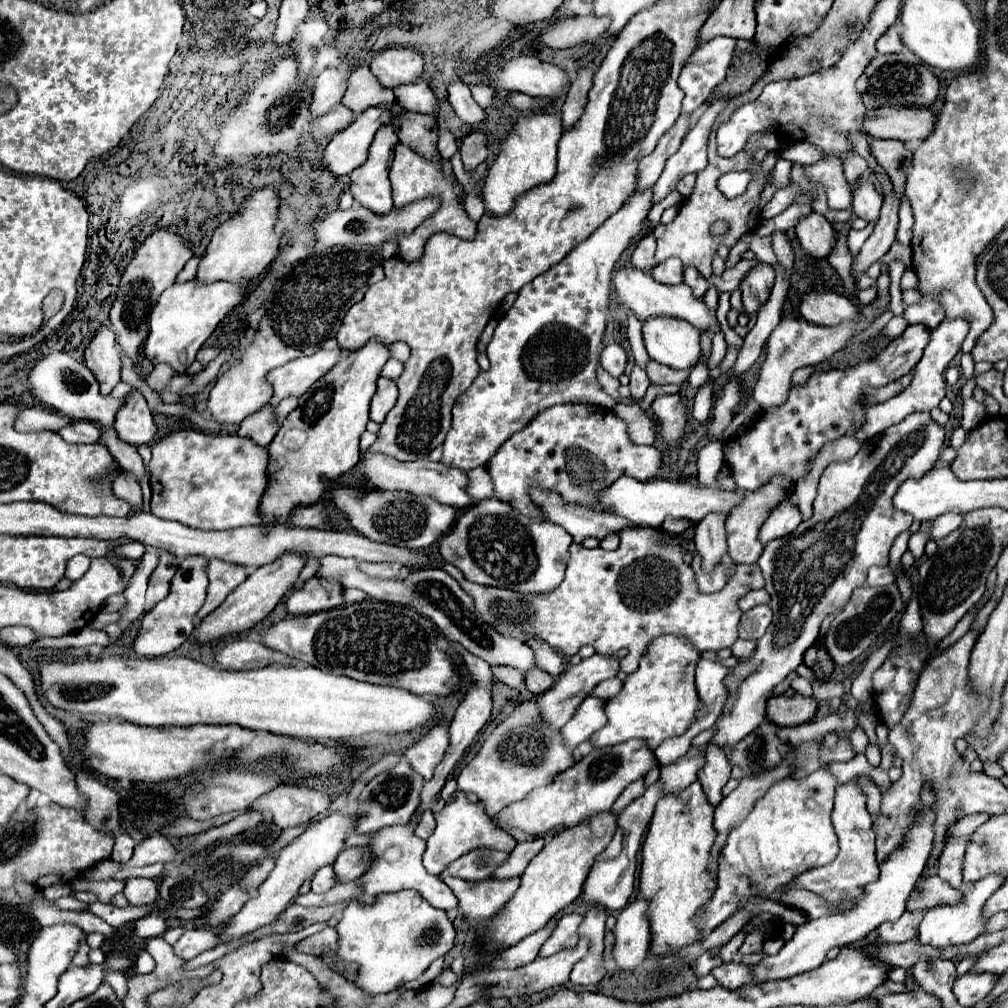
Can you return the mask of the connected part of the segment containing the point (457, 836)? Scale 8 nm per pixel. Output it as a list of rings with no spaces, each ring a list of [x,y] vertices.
[[[457,793],[455,801],[449,801],[441,811],[435,811],[433,815],[437,821],[437,829],[427,839],[427,849],[423,855],[423,865],[433,875],[443,873],[449,867],[449,863],[453,863],[457,857],[461,857],[463,853],[471,849],[491,847],[491,849],[501,849],[501,851],[513,851],[513,847],[517,845],[503,829],[499,829],[483,813],[483,807],[479,803],[469,803],[465,799],[465,793]]]

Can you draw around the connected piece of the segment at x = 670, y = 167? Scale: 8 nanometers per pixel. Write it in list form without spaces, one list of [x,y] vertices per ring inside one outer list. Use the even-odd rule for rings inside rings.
[[[719,97],[717,101],[713,101],[709,105],[709,109],[703,113],[703,117],[697,121],[697,125],[685,135],[681,147],[665,163],[665,169],[655,183],[653,201],[661,201],[669,191],[673,191],[683,175],[697,173],[707,165],[707,139],[709,139],[711,127],[729,101],[731,101],[731,97]]]

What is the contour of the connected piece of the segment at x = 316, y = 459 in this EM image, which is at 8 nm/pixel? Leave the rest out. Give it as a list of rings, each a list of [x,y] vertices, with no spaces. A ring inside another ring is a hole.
[[[369,339],[367,345],[345,355],[325,377],[321,377],[311,387],[311,395],[307,391],[299,397],[299,407],[285,417],[275,439],[267,447],[267,471],[271,475],[271,483],[261,501],[261,515],[265,519],[285,519],[297,503],[315,503],[323,497],[325,483],[335,481],[357,465],[359,437],[369,421],[369,403],[377,389],[375,385],[381,369],[389,357],[389,345]]]

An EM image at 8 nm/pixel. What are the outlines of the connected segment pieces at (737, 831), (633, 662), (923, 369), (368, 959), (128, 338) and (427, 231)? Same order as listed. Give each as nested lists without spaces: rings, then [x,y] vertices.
[[[829,767],[817,769],[801,779],[797,777],[787,777],[777,781],[775,785],[769,787],[769,791],[755,803],[755,807],[749,811],[749,815],[731,829],[727,837],[727,845],[723,849],[723,857],[729,865],[733,865],[739,873],[747,875],[755,885],[759,885],[759,893],[767,897],[767,893],[773,893],[779,885],[785,885],[799,873],[827,865],[829,861],[835,859],[835,853],[839,851],[837,847],[837,835],[833,831],[831,823],[831,811],[833,811],[833,797],[837,789],[837,779],[829,771]]]
[[[627,527],[619,531],[619,549],[605,551],[605,549],[588,549],[573,543],[569,547],[569,563],[565,569],[565,579],[559,587],[549,593],[517,593],[509,589],[477,585],[463,577],[459,569],[445,563],[443,569],[463,587],[467,595],[471,595],[475,609],[481,613],[483,621],[489,623],[499,635],[513,637],[523,643],[531,639],[541,639],[549,643],[555,651],[571,657],[583,645],[591,645],[599,655],[611,655],[619,649],[625,649],[627,655],[621,659],[621,669],[637,669],[639,659],[647,647],[647,643],[659,635],[671,633],[681,637],[691,637],[699,651],[717,651],[723,647],[731,647],[737,639],[737,623],[739,623],[739,609],[737,601],[745,593],[763,587],[763,575],[759,573],[757,565],[739,565],[737,573],[727,581],[727,585],[717,593],[703,593],[697,587],[695,573],[691,565],[683,561],[683,547],[681,539],[667,535],[663,529],[651,527]]]
[[[961,317],[945,319],[939,327],[935,327],[931,331],[931,341],[925,347],[925,353],[923,353],[921,361],[915,367],[915,375],[911,379],[911,385],[907,389],[903,389],[899,395],[895,395],[893,399],[885,401],[885,403],[865,407],[865,421],[863,421],[861,427],[855,429],[853,437],[857,441],[867,441],[867,439],[875,437],[877,433],[881,433],[883,429],[901,423],[907,415],[911,415],[915,411],[931,411],[933,407],[937,407],[939,401],[945,397],[945,377],[943,377],[943,373],[945,373],[949,361],[959,353],[967,331],[969,331],[969,323]]]
[[[415,891],[381,893],[371,905],[351,901],[337,923],[337,933],[339,959],[359,965],[355,985],[369,995],[395,991],[403,983],[417,979],[431,961],[443,957],[453,947],[455,939],[455,929],[445,911],[433,909]]]
[[[165,225],[155,229],[137,249],[133,259],[127,263],[121,281],[119,281],[119,291],[115,295],[113,307],[109,311],[109,319],[111,325],[117,333],[117,343],[123,351],[125,357],[129,357],[133,363],[139,363],[141,357],[141,349],[143,343],[149,335],[149,315],[159,299],[159,295],[171,287],[177,279],[177,275],[181,273],[181,269],[185,267],[185,263],[193,257],[193,249],[191,245],[181,239],[181,235],[177,233],[175,225]]]
[[[399,143],[395,147],[395,159],[393,159],[393,165],[391,165],[391,171],[389,171],[389,179],[391,179],[391,185],[393,185],[393,207],[403,209],[411,201],[419,201],[419,199],[425,199],[425,197],[437,197],[439,199],[439,209],[431,217],[427,217],[419,225],[419,229],[415,229],[411,235],[401,237],[397,241],[401,259],[407,259],[407,261],[419,259],[421,253],[423,253],[423,245],[425,245],[427,237],[431,237],[433,233],[445,231],[445,233],[451,233],[451,235],[465,239],[465,241],[473,241],[473,237],[477,233],[477,223],[473,219],[469,219],[467,211],[463,209],[463,193],[465,193],[463,185],[457,179],[447,177],[441,169],[441,163],[443,161],[439,157],[425,159],[423,155],[413,151],[409,145]]]

